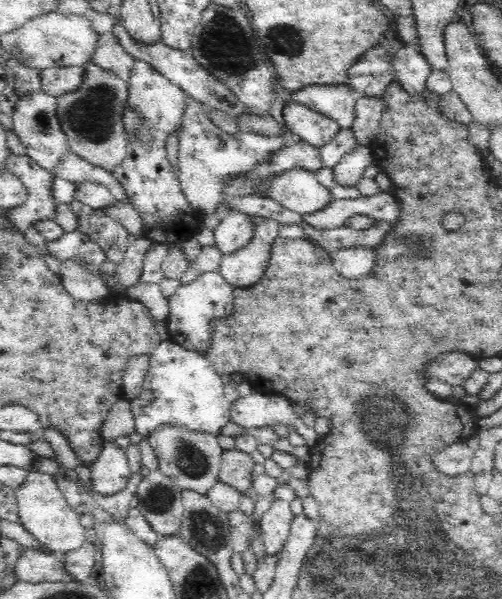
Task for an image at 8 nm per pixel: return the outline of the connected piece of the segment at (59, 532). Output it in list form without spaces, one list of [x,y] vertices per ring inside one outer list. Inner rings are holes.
[[[35,470],[28,471],[22,486],[16,489],[19,519],[22,526],[39,543],[48,546],[57,555],[75,551],[86,542],[90,533],[81,526],[79,510],[71,507],[65,499],[65,494],[59,489],[54,475]]]

